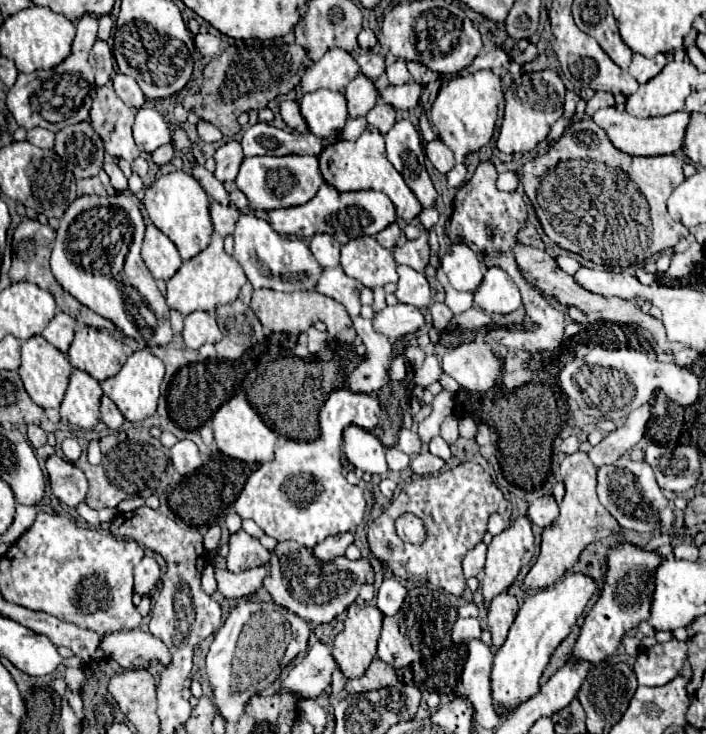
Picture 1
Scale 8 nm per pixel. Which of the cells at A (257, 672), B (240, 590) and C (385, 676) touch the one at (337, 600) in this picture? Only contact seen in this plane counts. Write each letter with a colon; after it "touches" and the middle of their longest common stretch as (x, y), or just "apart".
A: touches (293, 612)
B: touches (266, 575)
C: apart

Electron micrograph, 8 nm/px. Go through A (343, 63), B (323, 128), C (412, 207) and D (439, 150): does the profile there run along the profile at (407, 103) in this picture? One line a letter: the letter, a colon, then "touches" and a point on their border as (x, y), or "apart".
A: apart
B: apart
C: apart
D: apart

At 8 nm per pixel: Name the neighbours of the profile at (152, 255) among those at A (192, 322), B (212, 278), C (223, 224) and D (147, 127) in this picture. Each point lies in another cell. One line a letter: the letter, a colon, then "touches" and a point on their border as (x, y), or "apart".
A: apart
B: touches (175, 272)
C: apart
D: apart

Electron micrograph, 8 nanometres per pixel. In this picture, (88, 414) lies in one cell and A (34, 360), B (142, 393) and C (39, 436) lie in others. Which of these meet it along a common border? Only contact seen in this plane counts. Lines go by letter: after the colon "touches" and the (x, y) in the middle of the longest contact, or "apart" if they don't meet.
A: touches (66, 388)
B: touches (101, 388)
C: apart

